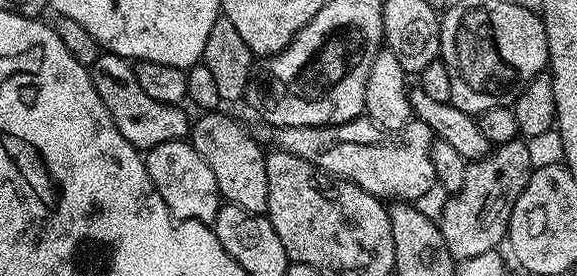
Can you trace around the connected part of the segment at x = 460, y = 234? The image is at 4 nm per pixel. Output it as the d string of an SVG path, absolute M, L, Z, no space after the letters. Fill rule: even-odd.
M521 138L499 143L490 154L473 160L464 173L464 185L455 195L449 196L440 218L440 228L456 260L478 257L480 253L503 246L510 229L512 209L532 177L530 151L525 145Z

